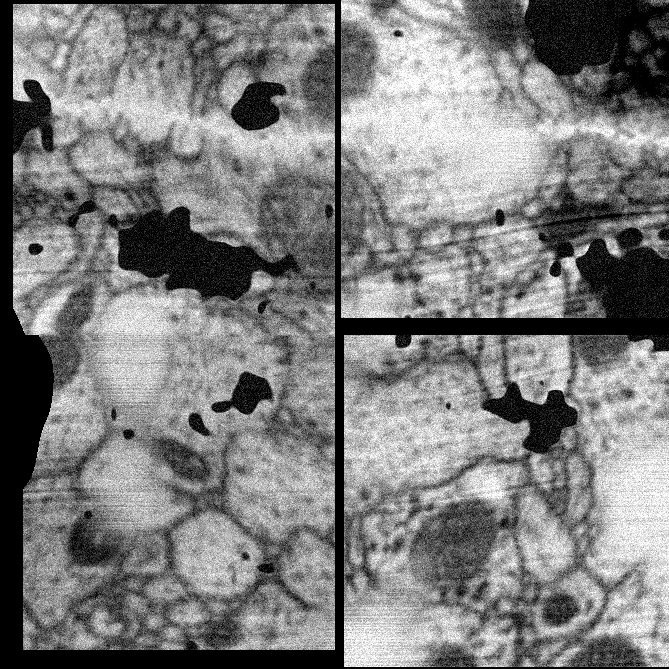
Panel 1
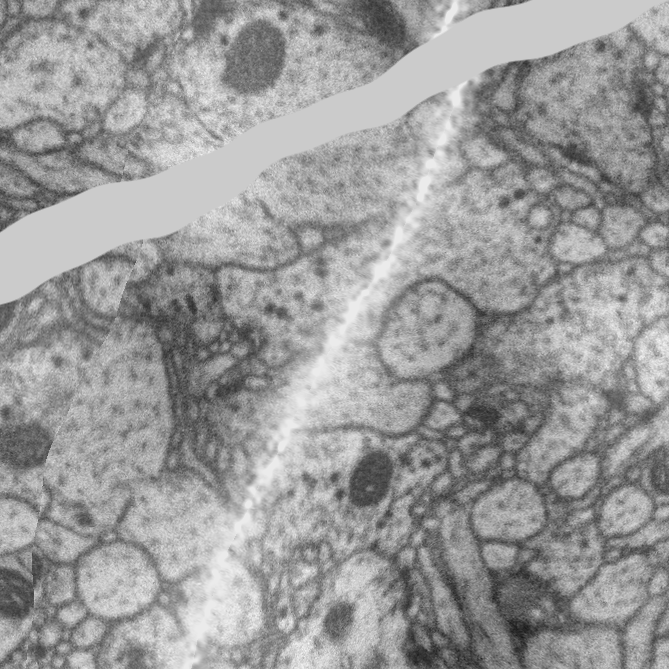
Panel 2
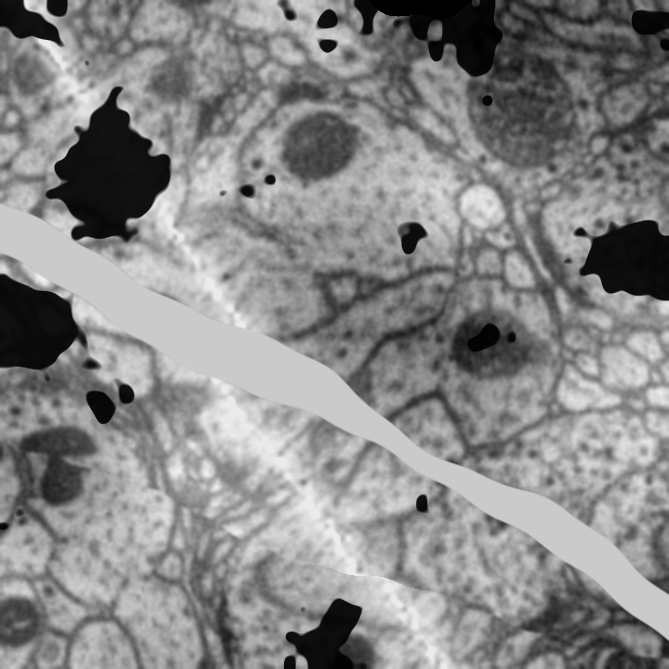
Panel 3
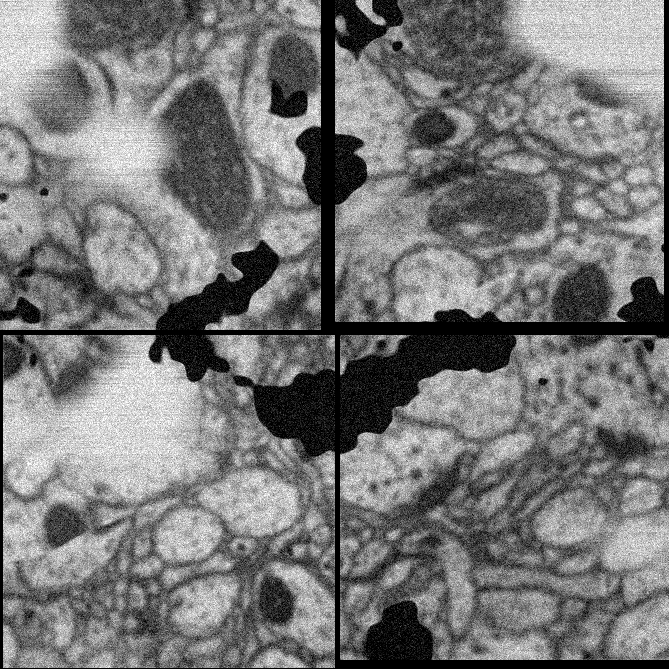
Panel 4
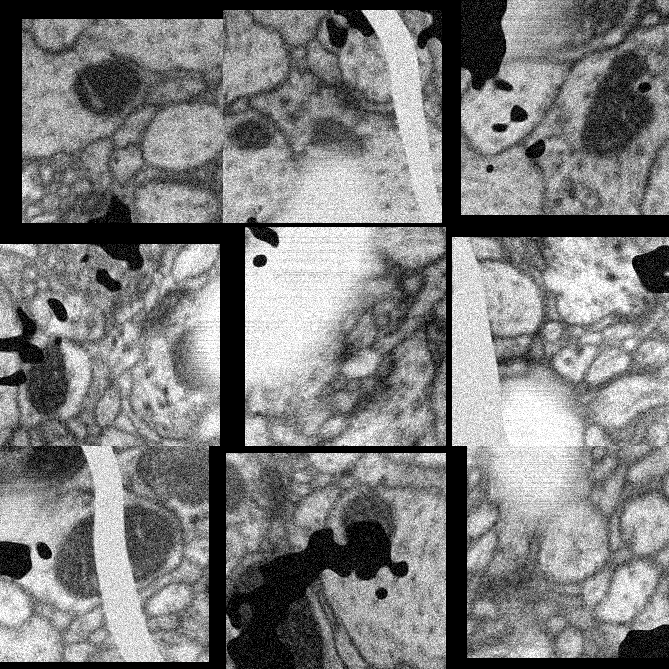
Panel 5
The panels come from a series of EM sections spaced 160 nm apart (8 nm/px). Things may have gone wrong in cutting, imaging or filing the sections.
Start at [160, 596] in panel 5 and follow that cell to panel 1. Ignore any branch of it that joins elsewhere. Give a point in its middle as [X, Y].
[238, 89]

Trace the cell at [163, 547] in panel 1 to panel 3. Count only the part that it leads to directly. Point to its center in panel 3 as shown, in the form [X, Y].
[52, 655]

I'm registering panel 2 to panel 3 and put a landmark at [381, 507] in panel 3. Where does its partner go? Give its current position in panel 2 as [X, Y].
[422, 353]

